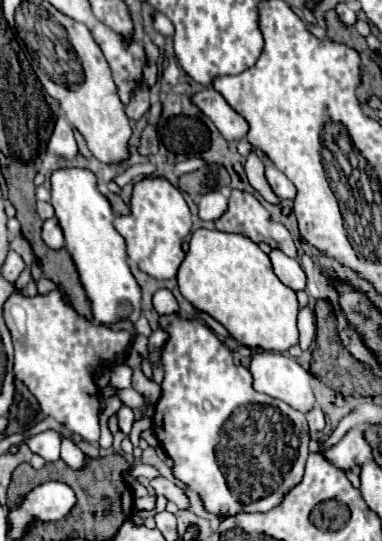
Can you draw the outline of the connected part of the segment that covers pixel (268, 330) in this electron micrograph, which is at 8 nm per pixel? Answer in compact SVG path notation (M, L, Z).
M206 228L196 230L190 252L178 268L178 286L192 306L216 318L244 346L286 352L298 344L296 292L278 280L270 258L246 236Z

